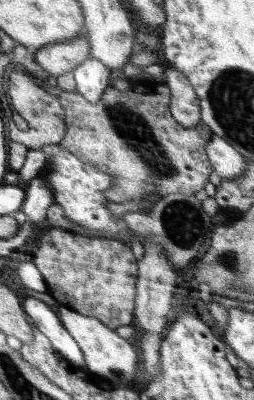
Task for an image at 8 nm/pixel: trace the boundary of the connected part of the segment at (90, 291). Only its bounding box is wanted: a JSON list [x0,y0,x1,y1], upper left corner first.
[34,227,137,330]

